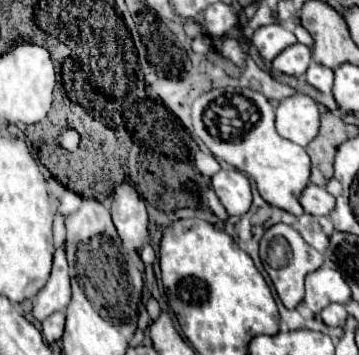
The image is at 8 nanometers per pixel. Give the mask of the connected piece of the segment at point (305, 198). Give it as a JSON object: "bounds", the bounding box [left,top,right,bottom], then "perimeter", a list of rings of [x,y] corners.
{"bounds":[300,184,336,216],"perimeter":[[[308,184],[300,196],[300,204],[308,214],[328,216],[336,206],[336,198],[332,194],[328,194],[326,188],[320,188],[316,184]]]}

